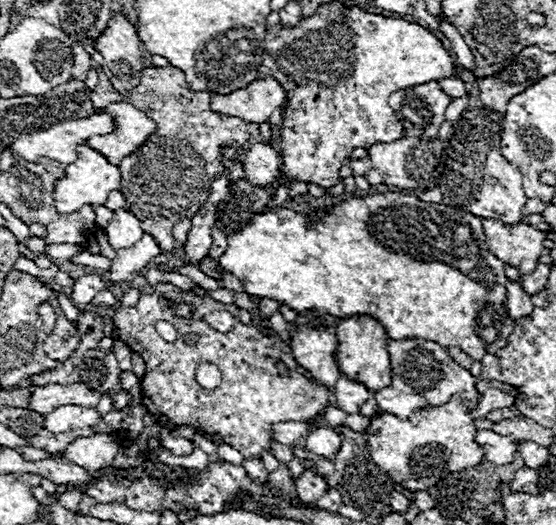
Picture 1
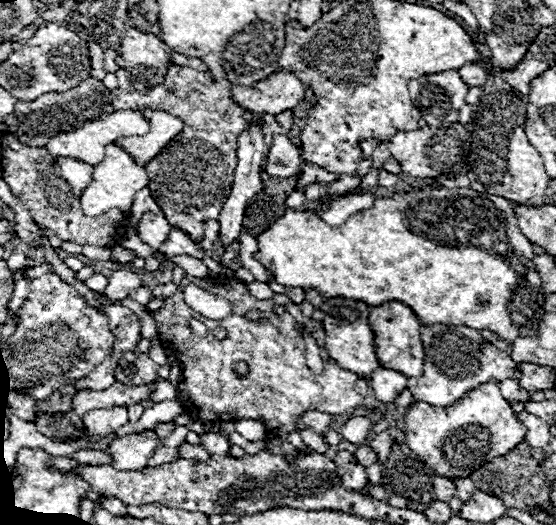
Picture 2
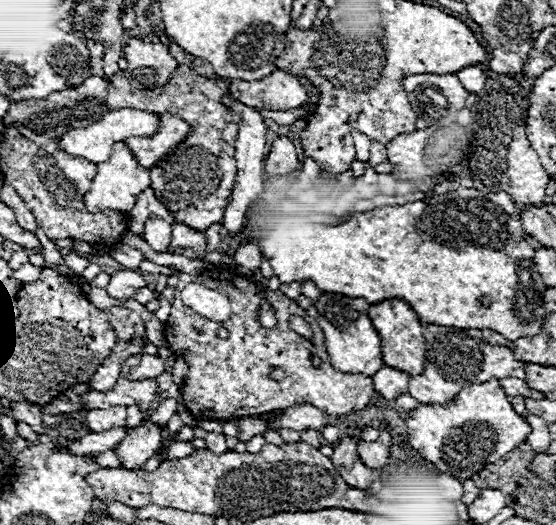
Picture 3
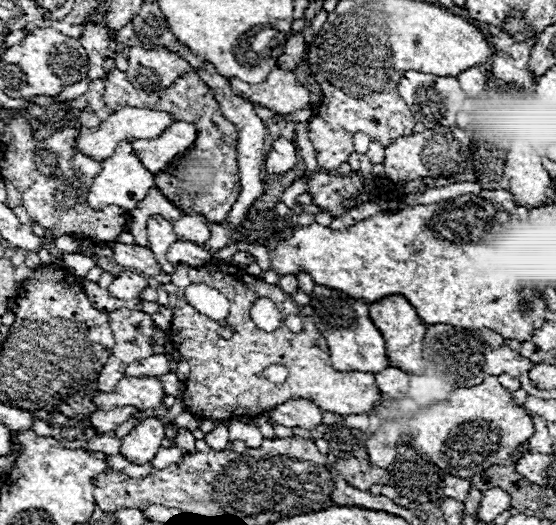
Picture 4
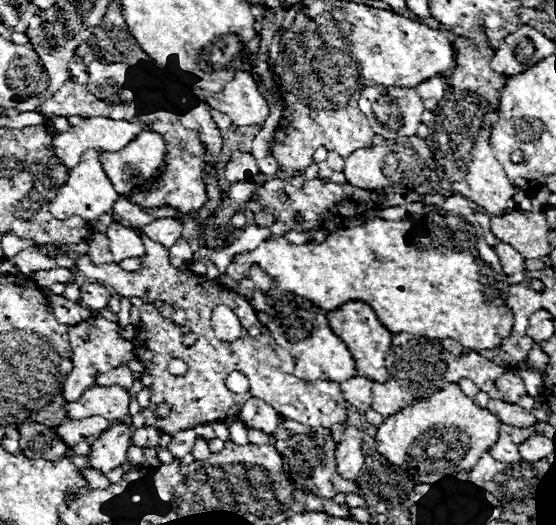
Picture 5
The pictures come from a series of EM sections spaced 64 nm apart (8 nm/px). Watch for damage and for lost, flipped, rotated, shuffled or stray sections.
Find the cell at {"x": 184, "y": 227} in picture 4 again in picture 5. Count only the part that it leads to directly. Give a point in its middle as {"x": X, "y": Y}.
{"x": 166, "y": 231}

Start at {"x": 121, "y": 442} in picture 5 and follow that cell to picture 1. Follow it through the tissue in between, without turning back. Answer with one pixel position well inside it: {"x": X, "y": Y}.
{"x": 95, "y": 453}

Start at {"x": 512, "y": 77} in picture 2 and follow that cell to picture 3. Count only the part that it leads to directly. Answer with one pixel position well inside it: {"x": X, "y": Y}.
{"x": 555, "y": 44}

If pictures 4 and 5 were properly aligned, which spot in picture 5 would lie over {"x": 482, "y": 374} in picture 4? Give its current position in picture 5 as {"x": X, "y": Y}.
{"x": 444, "y": 382}

